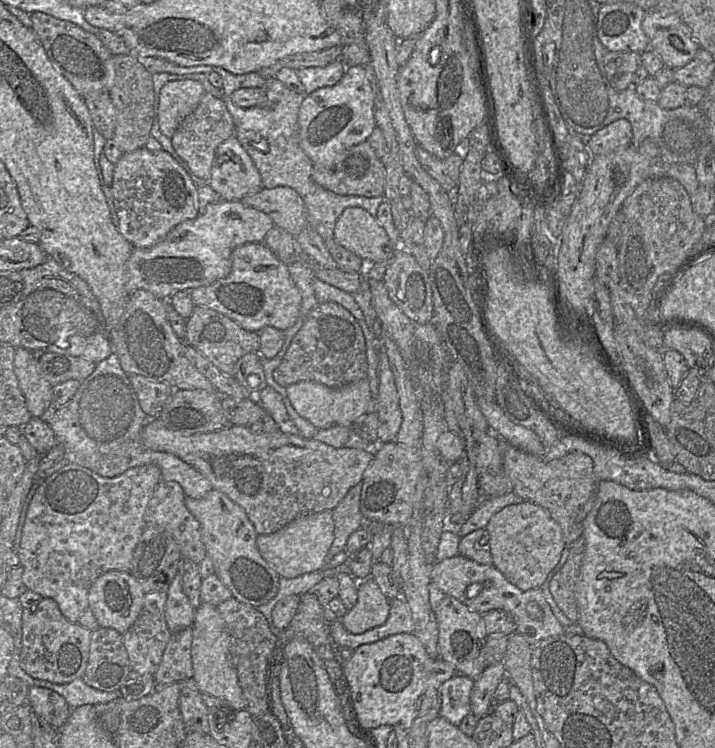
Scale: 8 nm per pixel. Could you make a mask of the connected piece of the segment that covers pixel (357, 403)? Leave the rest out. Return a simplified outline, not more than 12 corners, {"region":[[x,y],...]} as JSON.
{"region":[[367,378],[338,388],[287,387],[297,413],[318,429],[352,426],[372,407]]}

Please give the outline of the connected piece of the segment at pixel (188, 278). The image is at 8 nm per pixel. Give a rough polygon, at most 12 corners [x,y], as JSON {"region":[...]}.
{"region":[[242,201],[209,204],[150,248],[125,290],[168,300],[225,278],[234,250],[274,223]]}

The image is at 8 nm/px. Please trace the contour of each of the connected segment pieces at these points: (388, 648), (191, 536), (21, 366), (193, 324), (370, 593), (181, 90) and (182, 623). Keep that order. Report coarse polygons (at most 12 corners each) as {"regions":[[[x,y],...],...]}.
{"regions":[[[412,633],[345,663],[365,729],[407,731],[457,675]],[[161,481],[147,525],[168,530],[185,560],[207,556],[200,524],[175,481]],[[15,348],[14,373],[32,417],[52,401],[39,361]],[[195,306],[186,345],[223,374],[259,352],[258,332]],[[370,577],[357,580],[357,602],[341,619],[362,634],[383,625],[390,600]],[[199,81],[166,83],[160,91],[158,123],[173,136],[199,104]],[[178,571],[167,592],[165,619],[173,634],[191,628],[195,609]]]}

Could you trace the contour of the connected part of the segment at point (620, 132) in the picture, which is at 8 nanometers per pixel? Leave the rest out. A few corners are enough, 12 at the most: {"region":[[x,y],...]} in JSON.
{"region":[[617,119],[586,137],[594,155],[630,144],[632,126]]}

